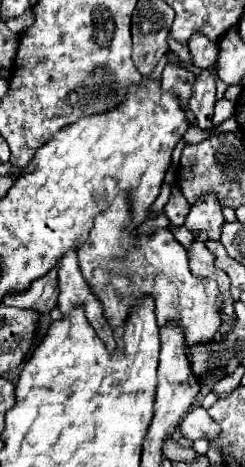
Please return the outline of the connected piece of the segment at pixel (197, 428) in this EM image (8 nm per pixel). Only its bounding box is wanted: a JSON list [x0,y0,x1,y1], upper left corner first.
[180,407,220,441]

